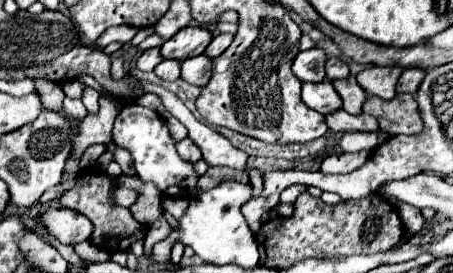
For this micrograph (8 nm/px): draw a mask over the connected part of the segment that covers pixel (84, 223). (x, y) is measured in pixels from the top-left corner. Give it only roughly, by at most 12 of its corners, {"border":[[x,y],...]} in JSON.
{"border":[[47,208],[39,222],[61,244],[89,240],[91,220],[69,208]]}

